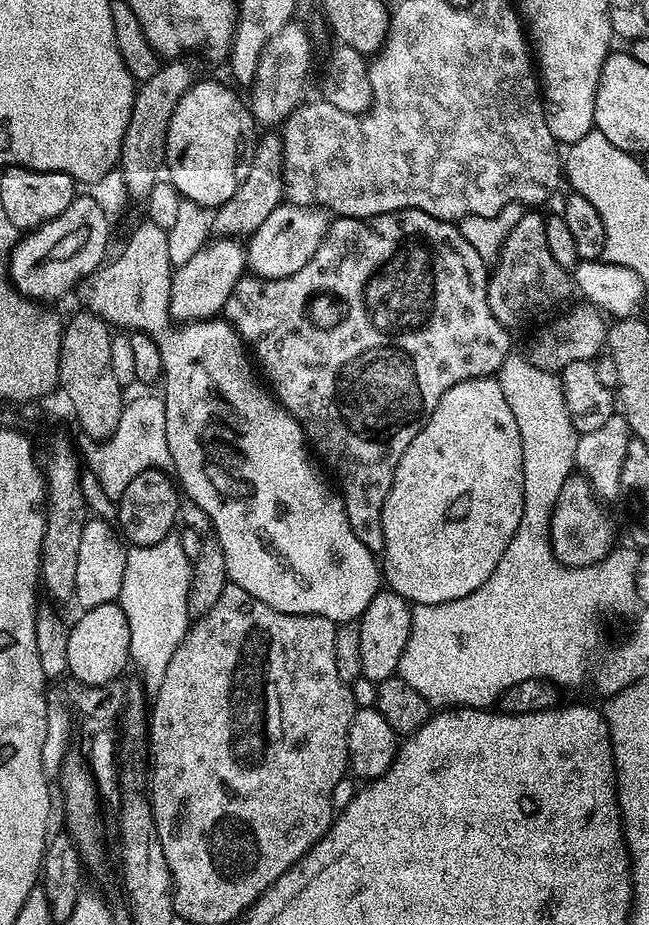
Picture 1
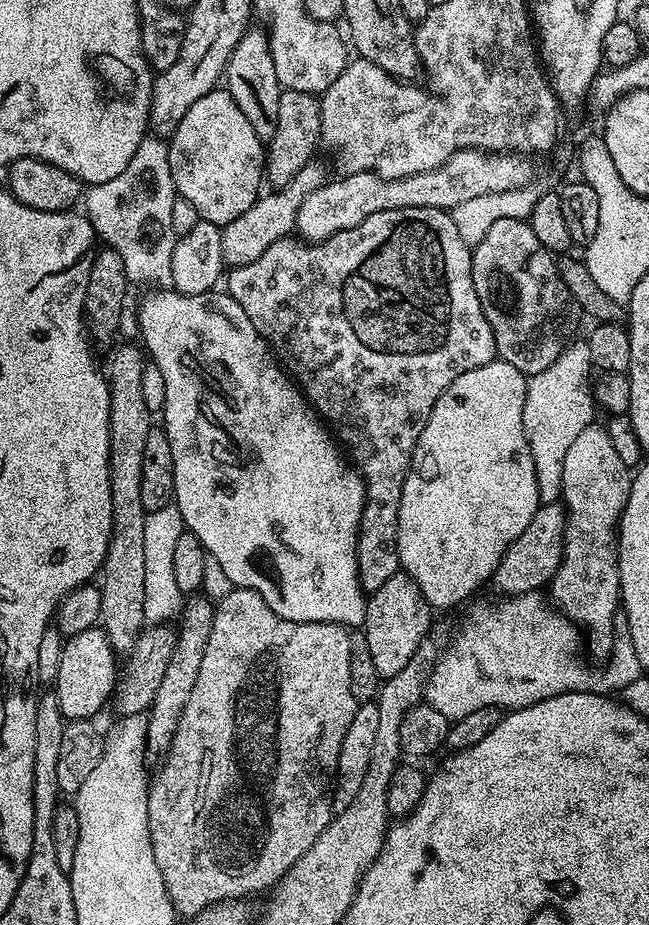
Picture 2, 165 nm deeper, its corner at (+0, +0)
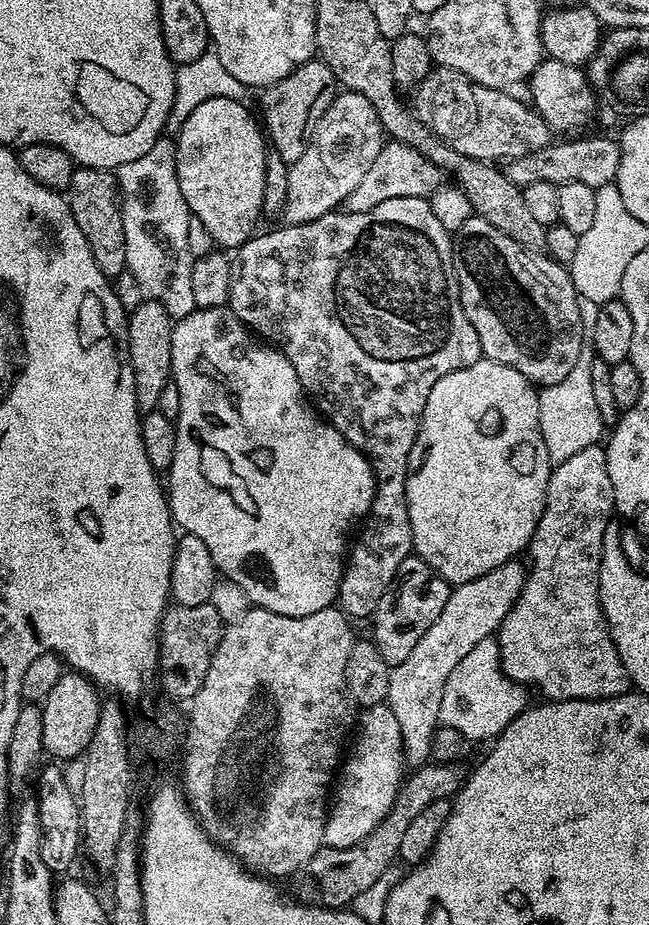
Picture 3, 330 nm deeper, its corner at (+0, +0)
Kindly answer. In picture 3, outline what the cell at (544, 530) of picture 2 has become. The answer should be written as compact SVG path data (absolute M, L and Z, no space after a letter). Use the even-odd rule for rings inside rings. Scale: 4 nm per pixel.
M519 559L509 560L507 564L474 578L474 582L455 585L442 606L434 626L422 634L418 646L410 650L406 662L395 665L390 674L390 690L386 701L388 708L394 710L394 718L401 731L403 763L415 770L422 764L429 763L432 755L432 735L440 724L442 710L442 690L446 690L446 678L454 674L454 666L478 646L478 642L495 637L499 633L506 614L522 594L525 565Z

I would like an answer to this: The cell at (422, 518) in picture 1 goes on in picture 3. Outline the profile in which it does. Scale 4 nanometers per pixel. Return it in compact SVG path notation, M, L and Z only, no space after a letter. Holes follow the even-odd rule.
M481 358L462 370L454 370L454 374L446 374L446 378L438 378L438 382L434 382L434 390L430 390L430 398L426 398L426 410L422 410L420 429L408 459L406 502L410 510L410 530L415 555L421 556L449 586L474 582L474 578L482 578L482 574L490 574L490 570L507 564L509 560L517 559L531 544L534 530L542 518L546 486L550 482L553 467L546 450L546 442L542 442L542 430L538 422L537 389L532 381L518 374L518 370Z

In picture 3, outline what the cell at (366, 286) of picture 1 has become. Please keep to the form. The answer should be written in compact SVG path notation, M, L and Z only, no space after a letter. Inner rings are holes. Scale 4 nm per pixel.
M425 197L390 198L390 202L378 202L374 210L365 212L337 210L322 214L322 218L314 218L310 222L285 223L283 227L276 228L273 232L262 233L261 231L259 234L254 234L235 249L229 266L227 307L231 308L232 313L243 322L249 332L271 344L273 348L277 348L288 359L290 366L294 366L294 374L298 374L300 384L310 397L317 413L335 426L370 462L376 479L374 502L347 549L338 597L338 607L345 616L353 621L364 619L367 621L375 616L378 602L382 602L382 594L386 594L386 590L394 582L394 574L398 574L398 566L402 566L406 557L413 555L414 552L410 510L406 502L406 478L410 450L420 429L422 410L426 410L426 398L430 398L430 390L434 390L434 382L438 382L438 378L446 378L446 374L454 374L454 370L462 370L482 358L478 333L475 332L474 326L470 326L470 318L466 318L466 310L462 310L460 287L452 257L453 237L444 229L442 222L438 222L431 203Z

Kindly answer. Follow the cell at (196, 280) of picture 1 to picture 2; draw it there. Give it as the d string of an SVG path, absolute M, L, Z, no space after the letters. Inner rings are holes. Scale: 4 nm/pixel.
M309 162L302 166L302 170L298 170L298 174L286 187L265 191L256 199L254 206L250 206L250 210L238 214L234 222L221 227L222 258L229 269L254 262L254 258L259 258L267 248L274 246L274 242L285 239L295 229L298 206L306 202L306 194L314 194L314 190L326 182L323 166L316 163Z

